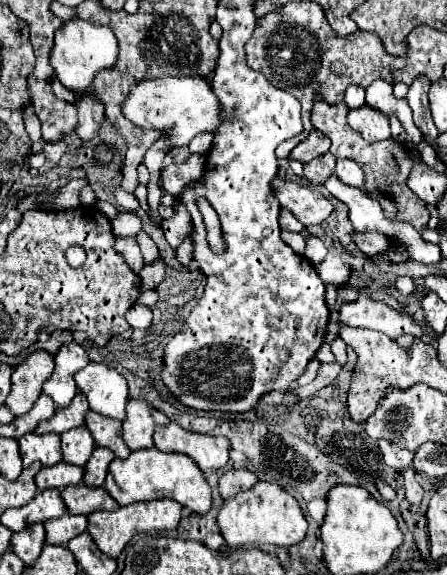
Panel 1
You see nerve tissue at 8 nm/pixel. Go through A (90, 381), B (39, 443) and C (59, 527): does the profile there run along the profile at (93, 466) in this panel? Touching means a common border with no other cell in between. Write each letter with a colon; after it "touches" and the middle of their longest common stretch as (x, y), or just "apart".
A: apart
B: apart
C: apart

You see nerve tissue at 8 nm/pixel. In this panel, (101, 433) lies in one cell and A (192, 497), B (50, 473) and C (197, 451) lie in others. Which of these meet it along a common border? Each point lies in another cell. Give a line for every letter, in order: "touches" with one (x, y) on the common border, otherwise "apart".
A: touches (123, 458)
B: apart
C: apart

